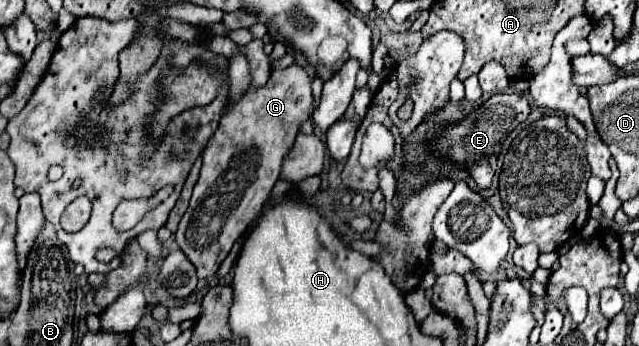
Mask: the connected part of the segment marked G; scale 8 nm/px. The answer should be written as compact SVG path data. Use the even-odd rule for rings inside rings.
M292 64L286 70L272 70L266 86L248 90L246 96L238 104L234 104L228 114L222 116L216 134L210 138L202 154L204 166L194 186L190 206L182 216L180 226L174 234L180 250L186 254L186 258L190 258L190 262L194 262L194 266L198 266L200 280L214 276L218 272L222 260L230 254L234 242L244 234L248 224L260 214L262 204L270 198L270 190L280 176L282 160L290 152L290 146L294 144L298 126L304 120L308 120L312 112L314 112L314 98L308 74L304 68Z

